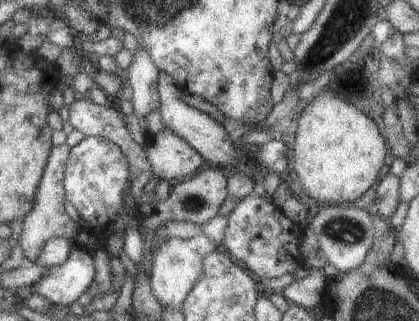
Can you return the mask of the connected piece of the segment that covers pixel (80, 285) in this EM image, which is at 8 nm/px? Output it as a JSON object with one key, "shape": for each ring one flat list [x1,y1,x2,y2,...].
{"shape":[[75,244,72,248,70,257,64,264,58,267,52,267,51,272,46,274,39,282,36,282,32,288,36,292,39,303,54,303,56,305,71,305,85,292,92,284,92,277,96,275,94,268,93,253,87,252,86,248]]}

